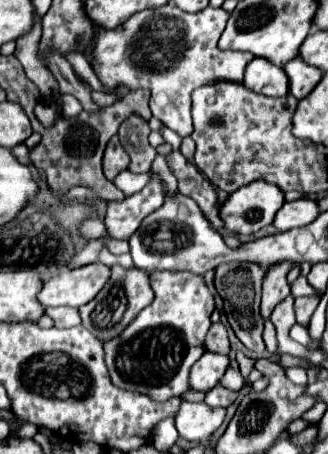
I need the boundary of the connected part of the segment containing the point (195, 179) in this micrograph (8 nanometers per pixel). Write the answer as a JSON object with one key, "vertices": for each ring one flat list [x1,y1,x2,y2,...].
{"vertices":[[172,152,168,156,168,166,178,178,178,190,198,202,202,212,208,216,216,230,222,228,222,220,218,218,218,200,212,184,198,172,194,164,190,164,180,152]]}

